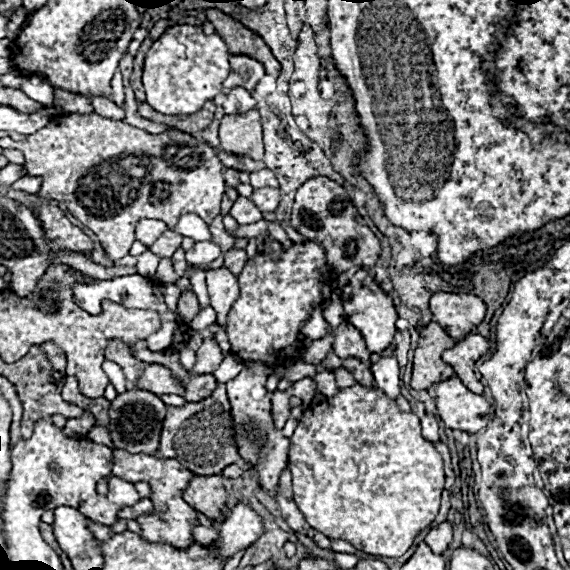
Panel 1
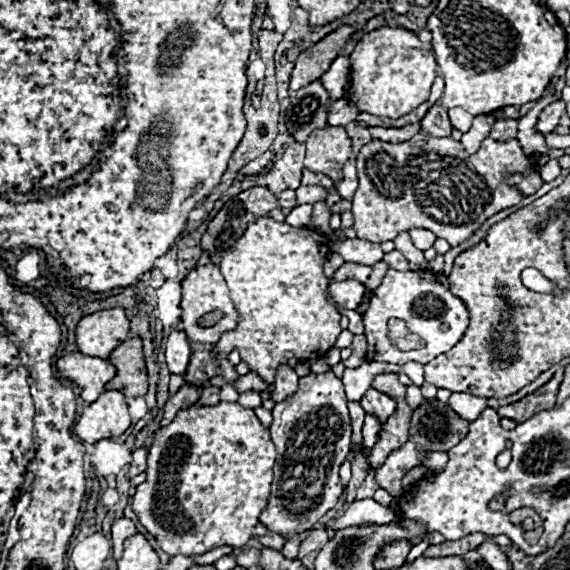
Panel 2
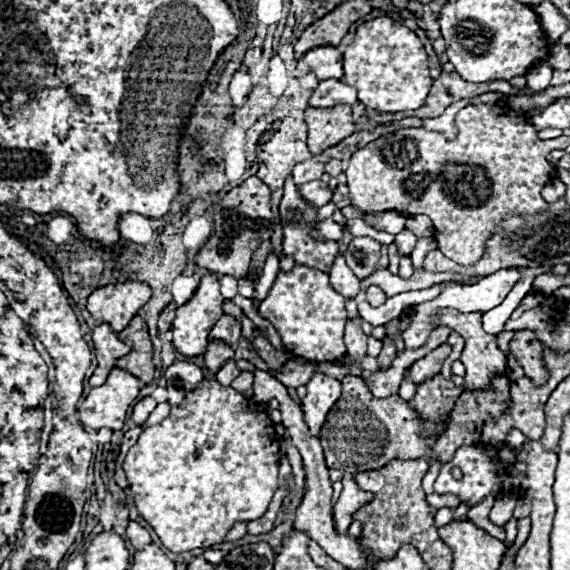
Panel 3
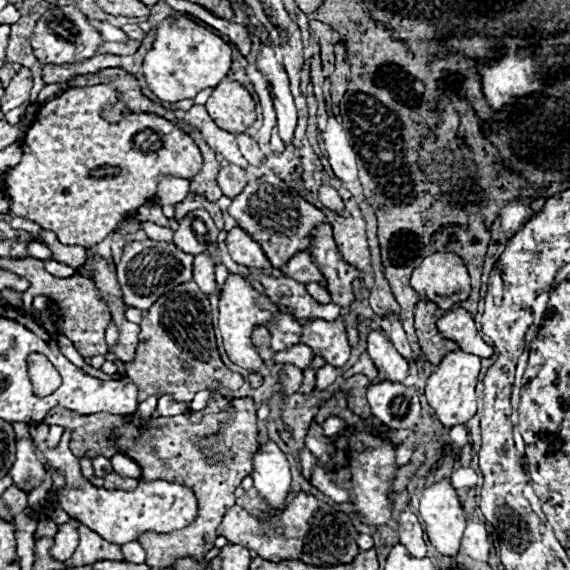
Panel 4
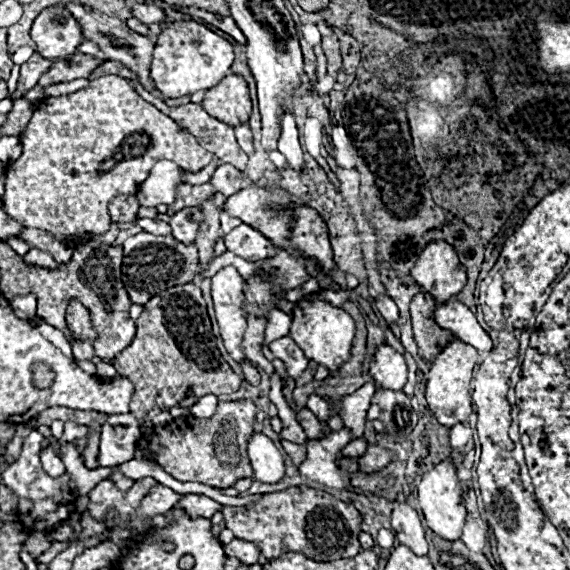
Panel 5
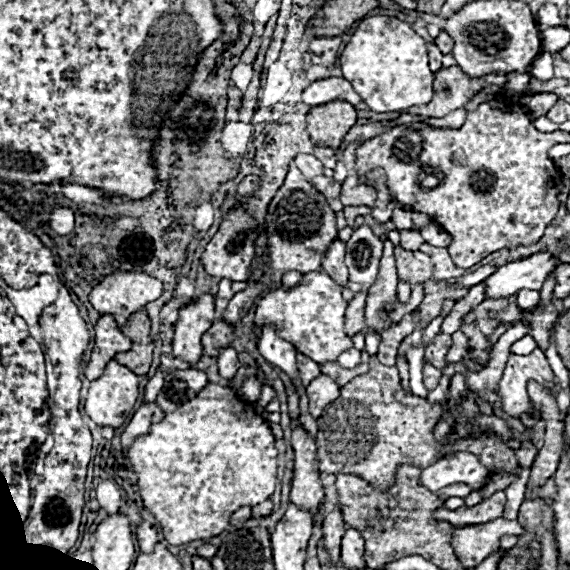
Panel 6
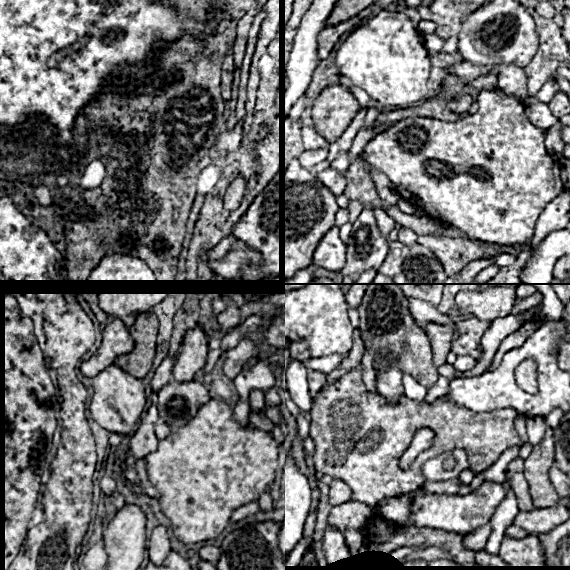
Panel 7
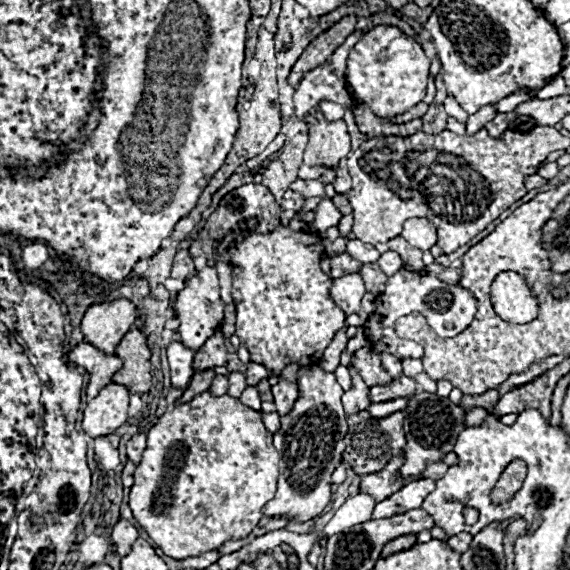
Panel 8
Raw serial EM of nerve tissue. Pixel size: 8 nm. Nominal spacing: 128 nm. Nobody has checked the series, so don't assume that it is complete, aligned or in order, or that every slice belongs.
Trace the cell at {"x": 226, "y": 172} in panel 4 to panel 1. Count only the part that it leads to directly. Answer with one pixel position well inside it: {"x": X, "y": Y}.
{"x": 267, "y": 200}

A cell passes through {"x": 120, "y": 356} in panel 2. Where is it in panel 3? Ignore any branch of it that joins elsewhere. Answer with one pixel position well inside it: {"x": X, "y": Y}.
{"x": 140, "y": 362}

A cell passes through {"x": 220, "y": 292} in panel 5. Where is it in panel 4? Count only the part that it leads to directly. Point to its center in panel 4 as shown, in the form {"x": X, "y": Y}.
{"x": 241, "y": 309}

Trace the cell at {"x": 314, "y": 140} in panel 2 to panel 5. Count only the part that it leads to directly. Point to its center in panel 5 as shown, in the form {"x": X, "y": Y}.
{"x": 229, "y": 102}

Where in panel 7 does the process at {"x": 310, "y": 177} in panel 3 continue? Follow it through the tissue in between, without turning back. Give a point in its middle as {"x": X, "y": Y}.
{"x": 309, "y": 159}

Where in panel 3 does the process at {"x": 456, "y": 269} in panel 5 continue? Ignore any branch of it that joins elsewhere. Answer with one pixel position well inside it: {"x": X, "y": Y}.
{"x": 117, "y": 304}

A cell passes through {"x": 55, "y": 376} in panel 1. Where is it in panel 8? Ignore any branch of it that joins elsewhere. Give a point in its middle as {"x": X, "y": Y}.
{"x": 539, "y": 395}

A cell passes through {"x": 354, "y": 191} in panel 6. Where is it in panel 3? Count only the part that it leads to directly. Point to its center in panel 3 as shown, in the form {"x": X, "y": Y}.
{"x": 341, "y": 195}

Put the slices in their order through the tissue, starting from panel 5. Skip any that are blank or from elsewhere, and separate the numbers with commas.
5, 4, 7, 6, 3, 1, 8, 2

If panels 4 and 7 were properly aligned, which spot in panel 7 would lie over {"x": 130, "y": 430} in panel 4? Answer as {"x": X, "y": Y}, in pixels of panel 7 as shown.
{"x": 438, "y": 425}

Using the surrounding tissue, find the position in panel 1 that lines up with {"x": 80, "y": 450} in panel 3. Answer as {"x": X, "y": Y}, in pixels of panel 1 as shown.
{"x": 489, "y": 450}

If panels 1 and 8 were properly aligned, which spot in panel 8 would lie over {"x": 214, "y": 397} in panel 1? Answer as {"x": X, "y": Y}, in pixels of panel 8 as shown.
{"x": 355, "y": 397}

